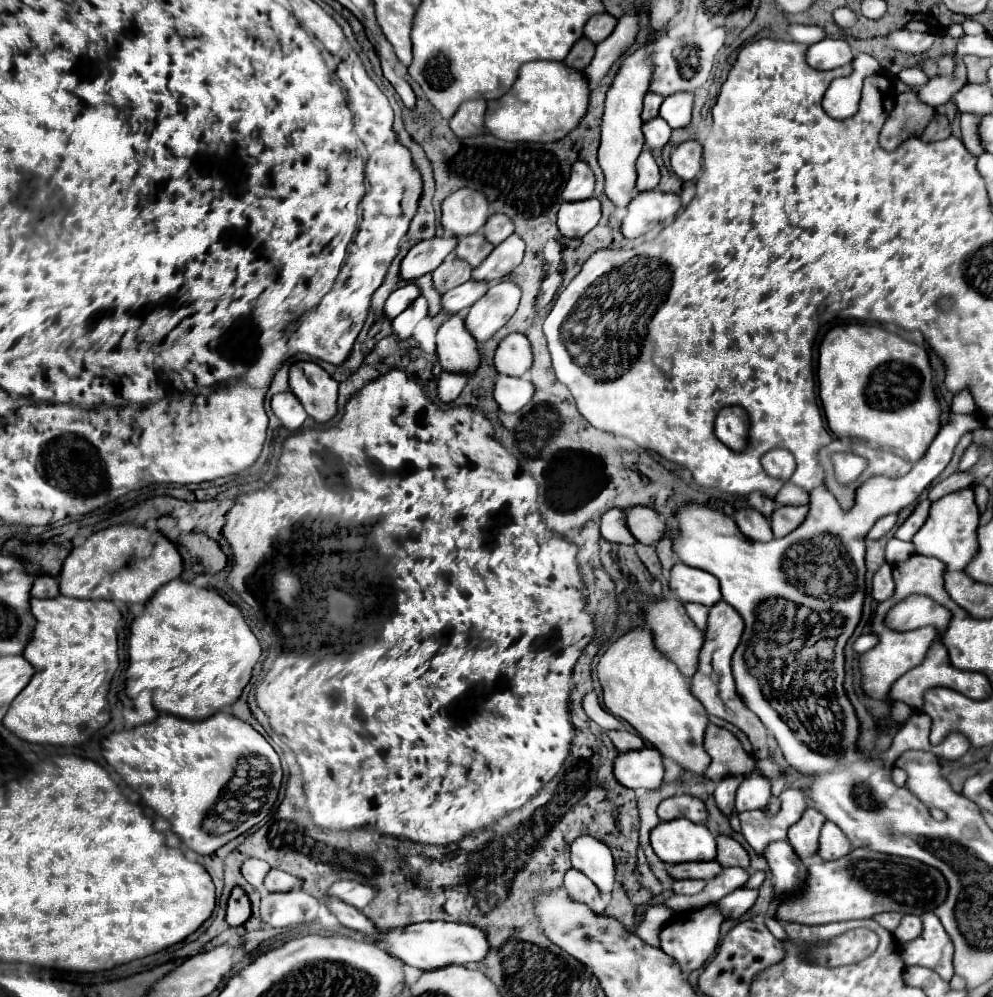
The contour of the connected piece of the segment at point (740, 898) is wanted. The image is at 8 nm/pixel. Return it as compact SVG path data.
M739 888L739 890L727 894L725 898L721 898L721 902L717 902L717 906L719 906L719 912L723 914L723 918L737 920L753 906L755 900L757 900L757 890Z

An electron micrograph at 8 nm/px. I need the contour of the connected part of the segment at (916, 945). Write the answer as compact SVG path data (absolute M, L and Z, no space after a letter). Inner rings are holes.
M921 914L923 932L919 938L899 946L899 956L903 958L905 966L925 966L937 972L943 980L951 980L953 976L953 944L947 936L945 928L941 926L939 918L931 914Z

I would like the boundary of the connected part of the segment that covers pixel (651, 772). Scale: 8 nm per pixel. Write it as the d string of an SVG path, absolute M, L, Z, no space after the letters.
M641 748L619 752L613 760L613 774L621 786L627 786L631 790L655 790L663 782L665 768L661 754L655 748Z

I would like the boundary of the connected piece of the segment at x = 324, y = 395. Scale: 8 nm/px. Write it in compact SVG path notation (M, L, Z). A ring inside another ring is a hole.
M295 362L289 370L289 386L315 422L323 424L337 414L339 382L335 382L319 364Z

